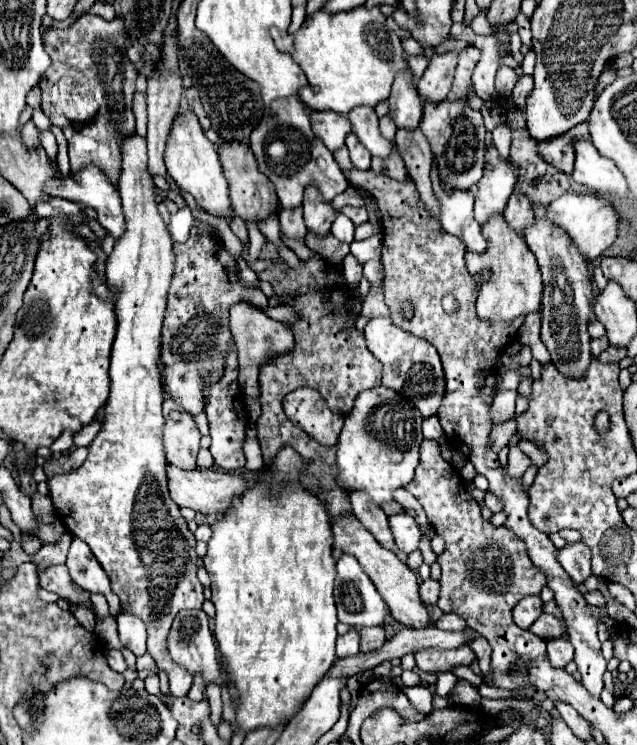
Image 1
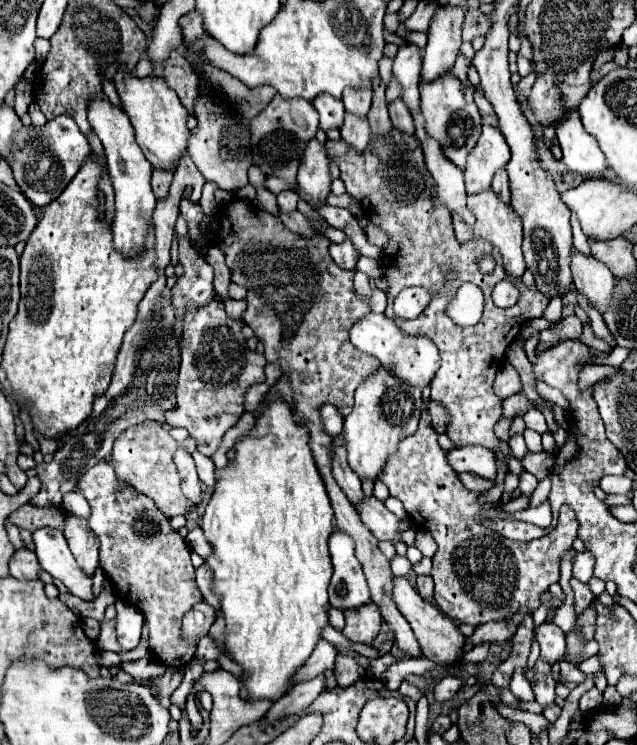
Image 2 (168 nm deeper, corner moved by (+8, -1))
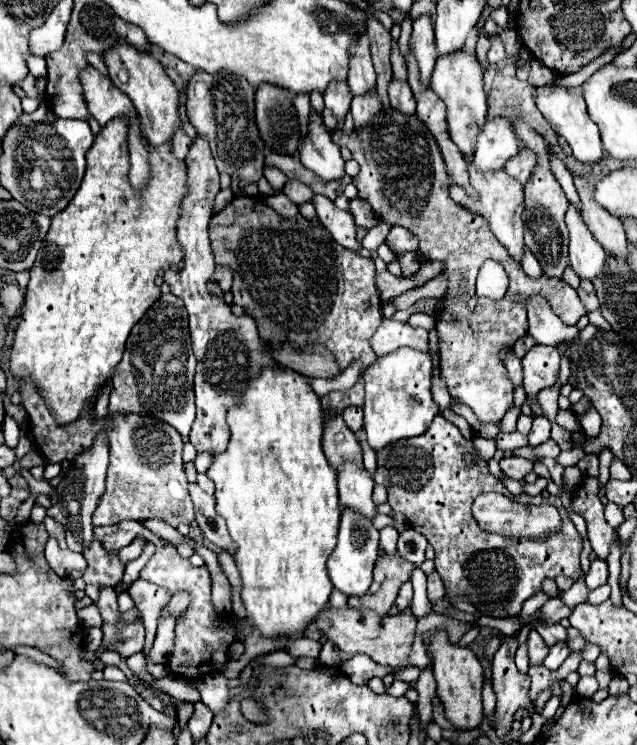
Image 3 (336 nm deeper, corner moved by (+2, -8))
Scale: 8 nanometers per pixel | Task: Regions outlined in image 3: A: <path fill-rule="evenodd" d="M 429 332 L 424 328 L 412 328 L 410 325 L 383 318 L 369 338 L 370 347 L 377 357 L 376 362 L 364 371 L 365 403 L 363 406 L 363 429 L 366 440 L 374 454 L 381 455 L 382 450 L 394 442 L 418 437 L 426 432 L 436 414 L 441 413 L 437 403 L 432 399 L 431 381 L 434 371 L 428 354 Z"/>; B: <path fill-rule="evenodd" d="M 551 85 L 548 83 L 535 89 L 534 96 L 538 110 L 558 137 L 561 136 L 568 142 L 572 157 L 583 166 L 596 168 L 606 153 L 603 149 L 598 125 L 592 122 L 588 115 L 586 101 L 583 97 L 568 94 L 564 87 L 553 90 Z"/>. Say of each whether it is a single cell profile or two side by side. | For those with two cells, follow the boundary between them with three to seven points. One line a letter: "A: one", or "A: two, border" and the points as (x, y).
A: two, border (427, 353), (403, 347), (377, 357)
B: one

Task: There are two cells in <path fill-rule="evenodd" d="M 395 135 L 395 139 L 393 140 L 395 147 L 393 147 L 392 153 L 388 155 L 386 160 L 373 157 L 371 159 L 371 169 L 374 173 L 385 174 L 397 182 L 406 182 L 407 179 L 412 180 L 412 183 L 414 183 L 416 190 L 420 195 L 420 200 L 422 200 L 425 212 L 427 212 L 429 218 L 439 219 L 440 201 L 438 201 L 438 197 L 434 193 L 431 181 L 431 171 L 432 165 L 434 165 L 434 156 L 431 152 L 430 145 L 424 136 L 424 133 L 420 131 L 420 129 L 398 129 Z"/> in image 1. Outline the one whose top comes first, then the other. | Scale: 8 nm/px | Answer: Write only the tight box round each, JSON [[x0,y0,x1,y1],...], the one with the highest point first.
[[393,129,440,219],[371,147,409,182]]

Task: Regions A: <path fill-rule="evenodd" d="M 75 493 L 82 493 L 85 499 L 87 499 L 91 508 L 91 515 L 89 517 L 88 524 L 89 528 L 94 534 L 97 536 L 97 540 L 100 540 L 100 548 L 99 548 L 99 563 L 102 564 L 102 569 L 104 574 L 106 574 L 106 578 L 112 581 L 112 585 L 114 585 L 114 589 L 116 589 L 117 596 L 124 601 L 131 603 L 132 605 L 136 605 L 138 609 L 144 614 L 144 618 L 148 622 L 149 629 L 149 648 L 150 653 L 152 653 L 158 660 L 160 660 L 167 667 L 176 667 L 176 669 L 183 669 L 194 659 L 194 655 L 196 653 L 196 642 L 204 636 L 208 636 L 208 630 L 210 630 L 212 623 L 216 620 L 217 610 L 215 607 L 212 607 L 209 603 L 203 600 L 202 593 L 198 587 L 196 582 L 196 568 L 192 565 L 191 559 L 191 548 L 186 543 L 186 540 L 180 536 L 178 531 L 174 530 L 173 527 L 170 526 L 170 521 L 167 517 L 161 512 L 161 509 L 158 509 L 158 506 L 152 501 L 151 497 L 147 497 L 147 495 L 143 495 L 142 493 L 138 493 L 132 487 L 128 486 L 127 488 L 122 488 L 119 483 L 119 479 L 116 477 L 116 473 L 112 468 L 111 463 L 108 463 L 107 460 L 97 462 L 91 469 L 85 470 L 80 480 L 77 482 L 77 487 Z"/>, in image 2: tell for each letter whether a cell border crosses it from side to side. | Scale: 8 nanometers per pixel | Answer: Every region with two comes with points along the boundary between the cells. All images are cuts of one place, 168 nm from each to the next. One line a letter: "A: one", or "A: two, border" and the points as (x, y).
A: two, border (202, 600), (183, 616), (180, 626), (181, 634), (186, 639), (192, 640), (195, 643)

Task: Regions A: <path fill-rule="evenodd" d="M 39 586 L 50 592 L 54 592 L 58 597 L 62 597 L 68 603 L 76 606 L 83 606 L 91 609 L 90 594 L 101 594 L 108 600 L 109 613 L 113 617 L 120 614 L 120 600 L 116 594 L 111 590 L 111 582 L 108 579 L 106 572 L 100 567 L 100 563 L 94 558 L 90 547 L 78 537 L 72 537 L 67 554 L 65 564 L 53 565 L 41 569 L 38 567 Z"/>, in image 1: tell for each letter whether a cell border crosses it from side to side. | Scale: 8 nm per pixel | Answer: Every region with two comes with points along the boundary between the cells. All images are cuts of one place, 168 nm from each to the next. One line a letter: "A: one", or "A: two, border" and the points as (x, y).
A: two, border (65, 564), (71, 578), (90, 593)

